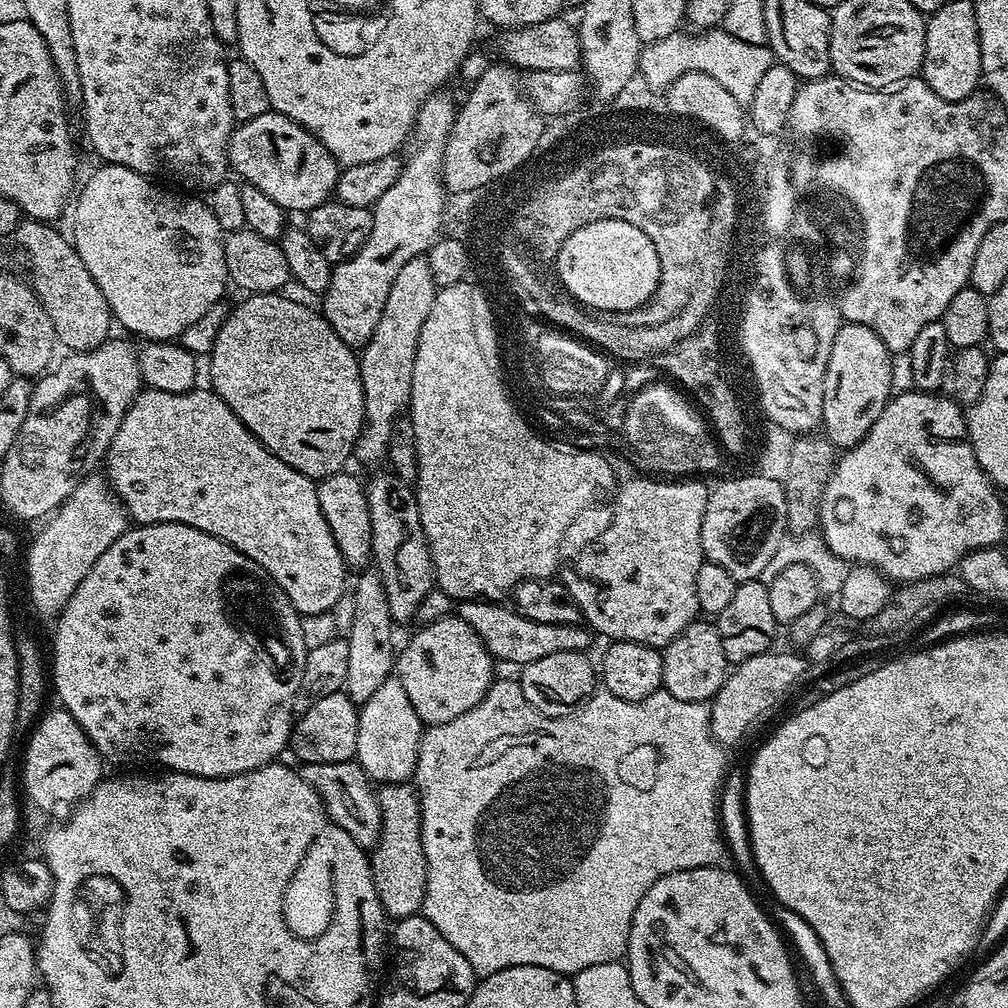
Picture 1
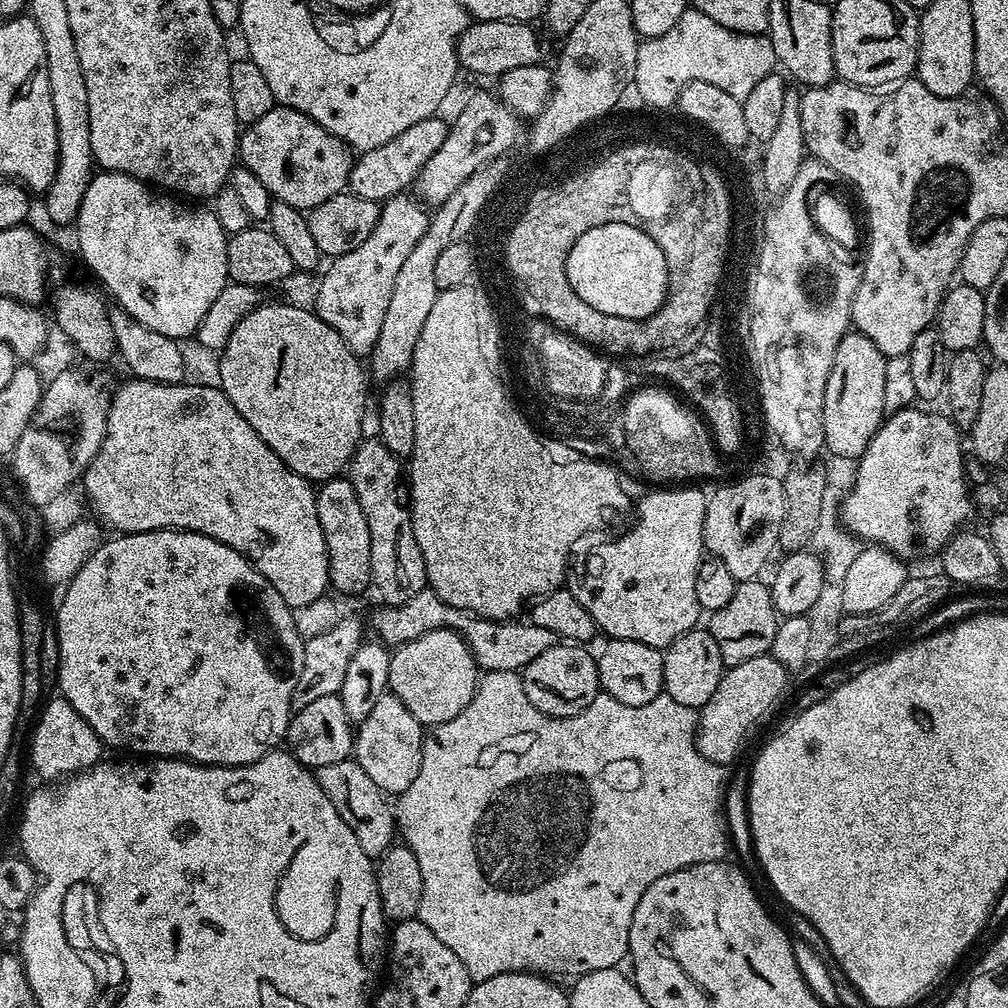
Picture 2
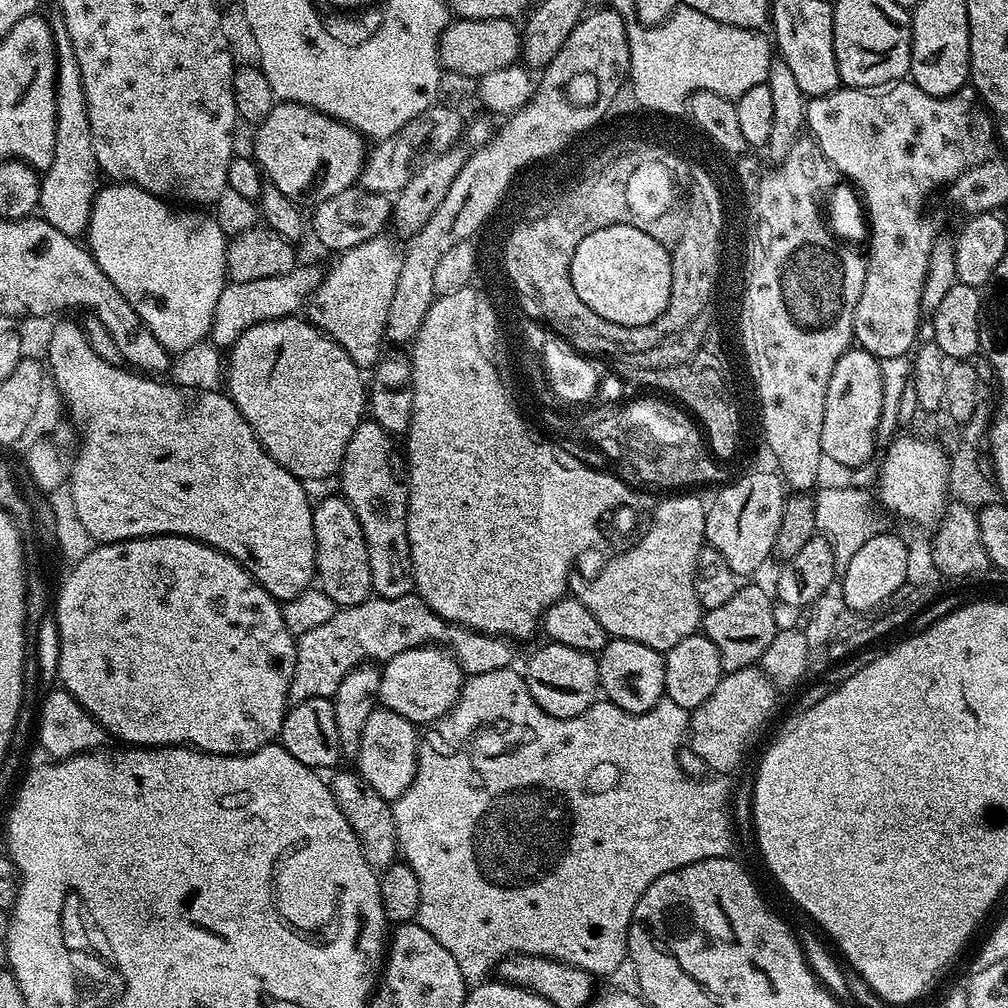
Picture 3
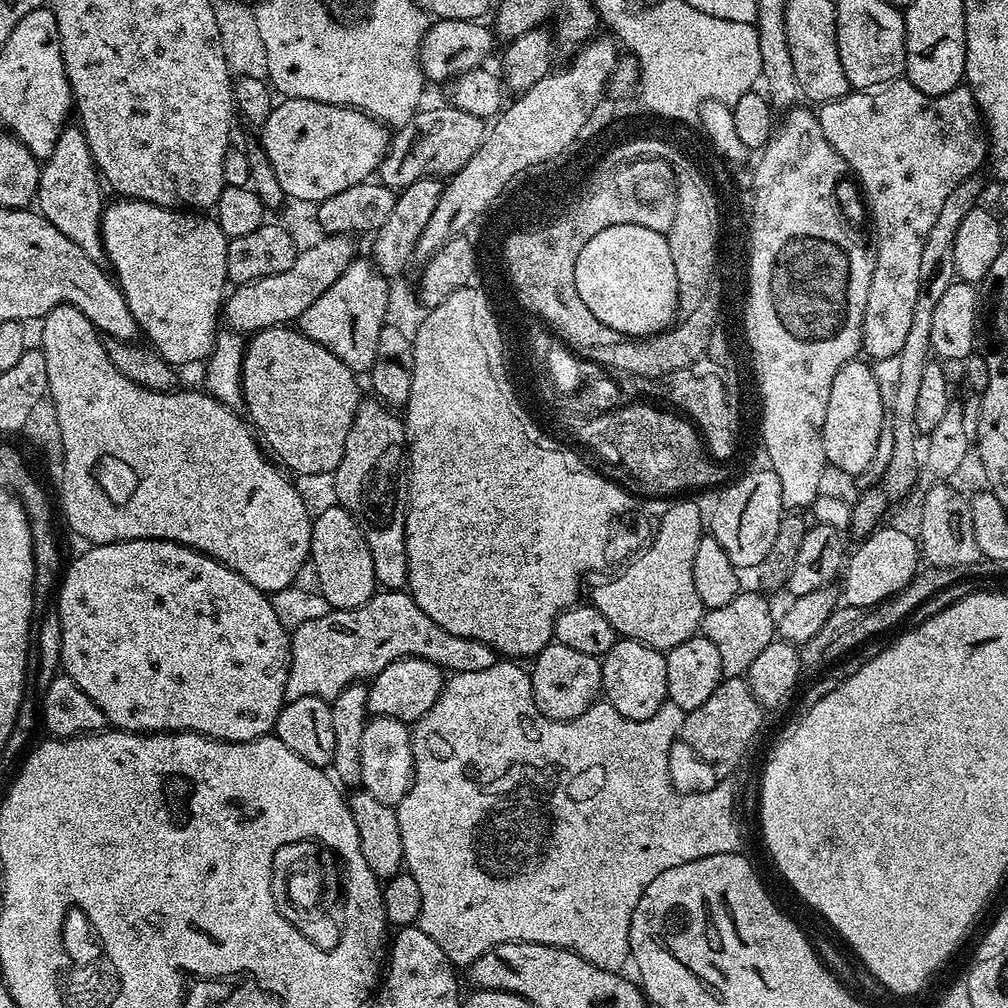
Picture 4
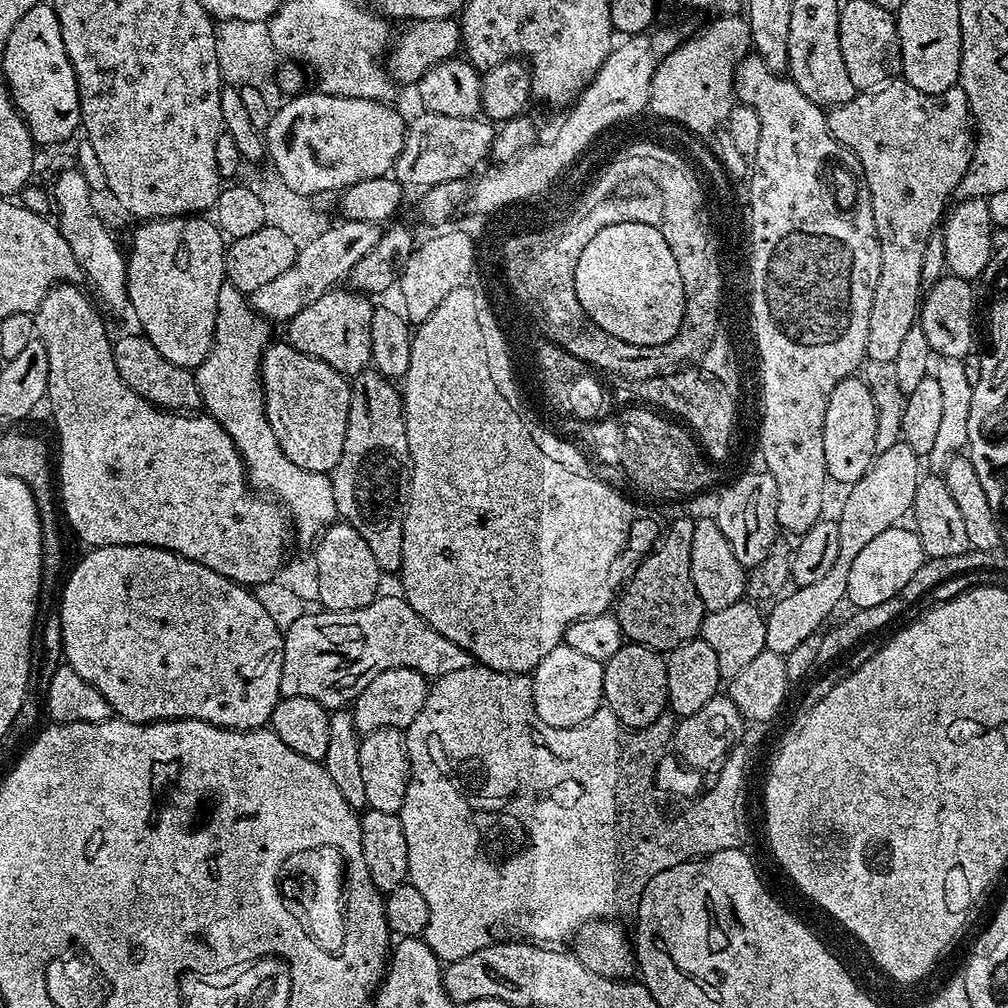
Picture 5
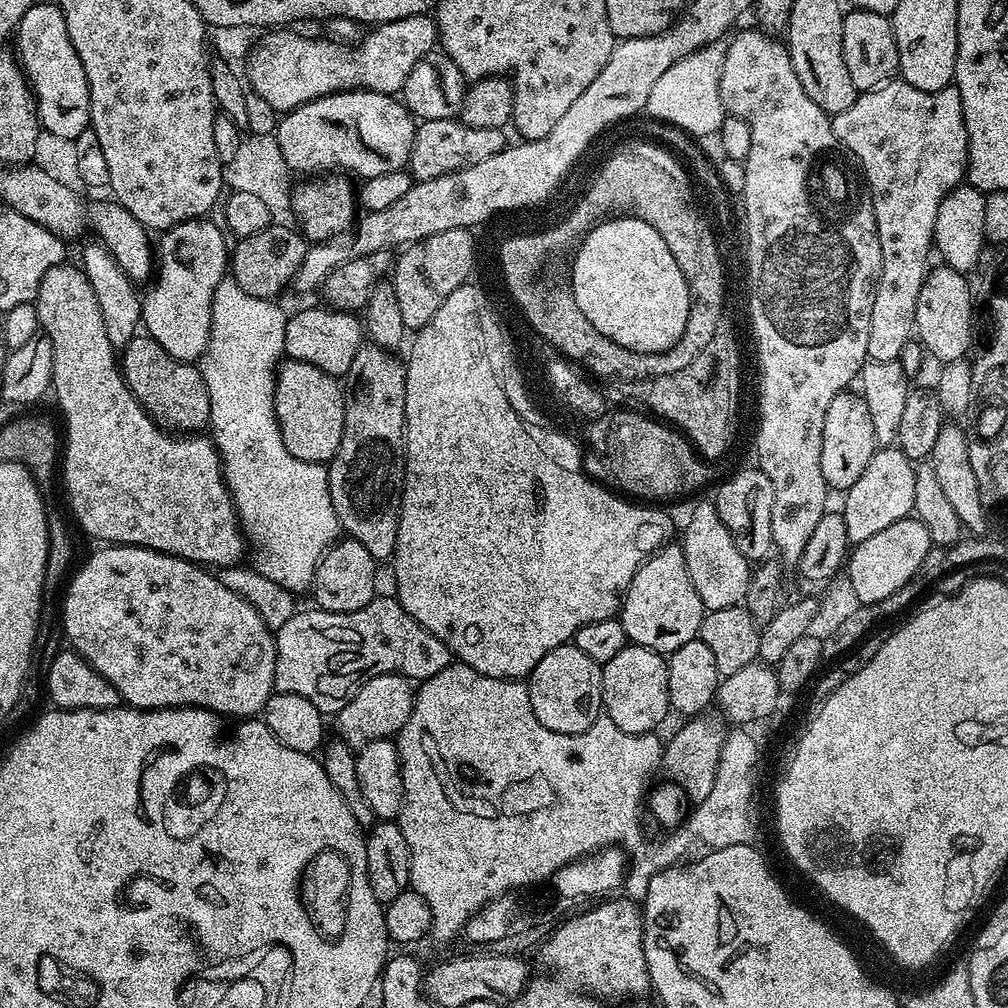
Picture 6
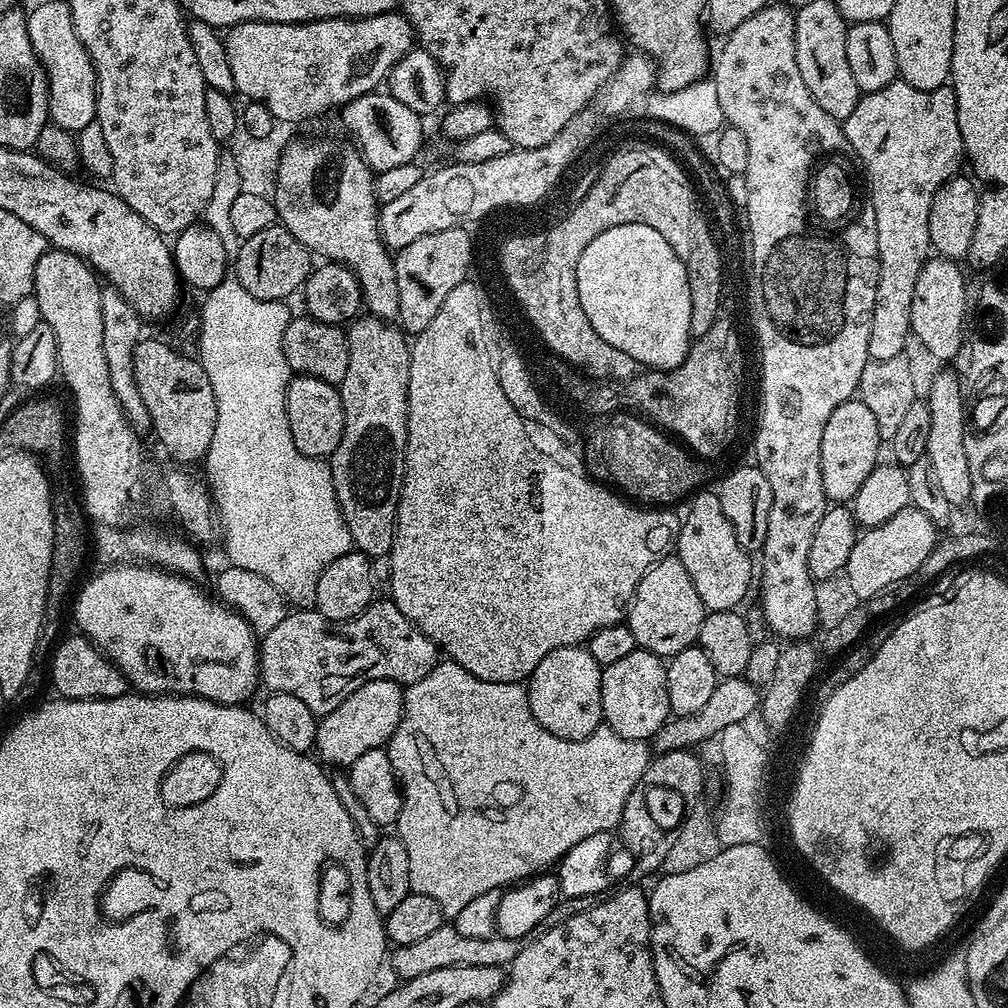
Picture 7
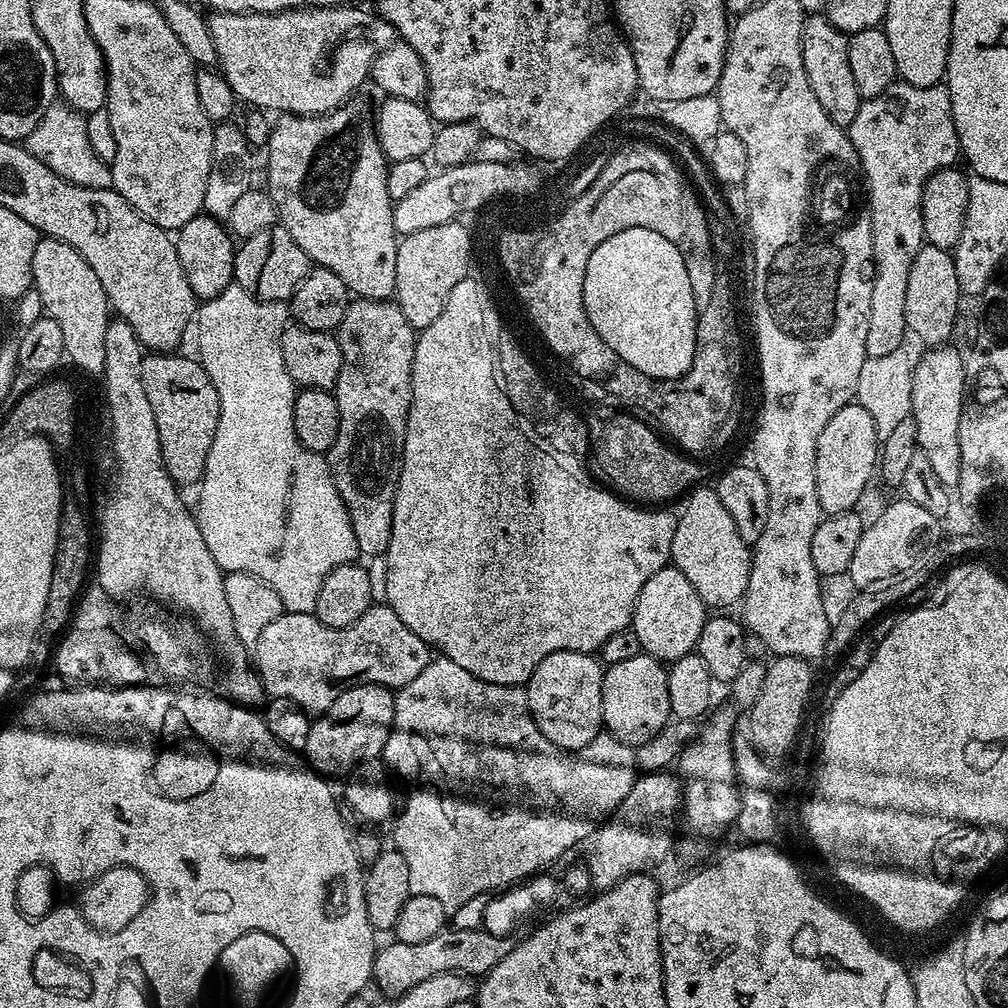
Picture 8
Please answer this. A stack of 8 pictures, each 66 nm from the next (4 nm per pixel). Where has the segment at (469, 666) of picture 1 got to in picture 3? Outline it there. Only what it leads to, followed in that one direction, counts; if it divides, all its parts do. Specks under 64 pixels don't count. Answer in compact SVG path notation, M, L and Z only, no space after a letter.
M427 644L421 648L402 650L402 654L394 654L394 658L383 661L378 704L379 707L389 708L394 714L402 714L402 718L406 718L411 724L427 726L456 705L465 679L465 672L447 648Z

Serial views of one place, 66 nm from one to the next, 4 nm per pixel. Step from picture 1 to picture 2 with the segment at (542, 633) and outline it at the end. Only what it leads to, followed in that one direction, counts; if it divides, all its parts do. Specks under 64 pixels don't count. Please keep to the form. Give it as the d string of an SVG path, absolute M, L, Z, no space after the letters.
M427 586L407 602L395 606L380 606L372 620L376 627L375 635L388 646L399 646L414 638L422 638L422 634L430 634L430 630L454 630L466 642L470 654L476 660L476 667L484 672L520 672L527 664L534 662L538 654L557 644L558 637L550 634L550 630L534 626L530 622L519 624L520 622L516 618L487 620L472 612L458 610L442 602L442 598L438 598L438 594L434 594L434 590Z

